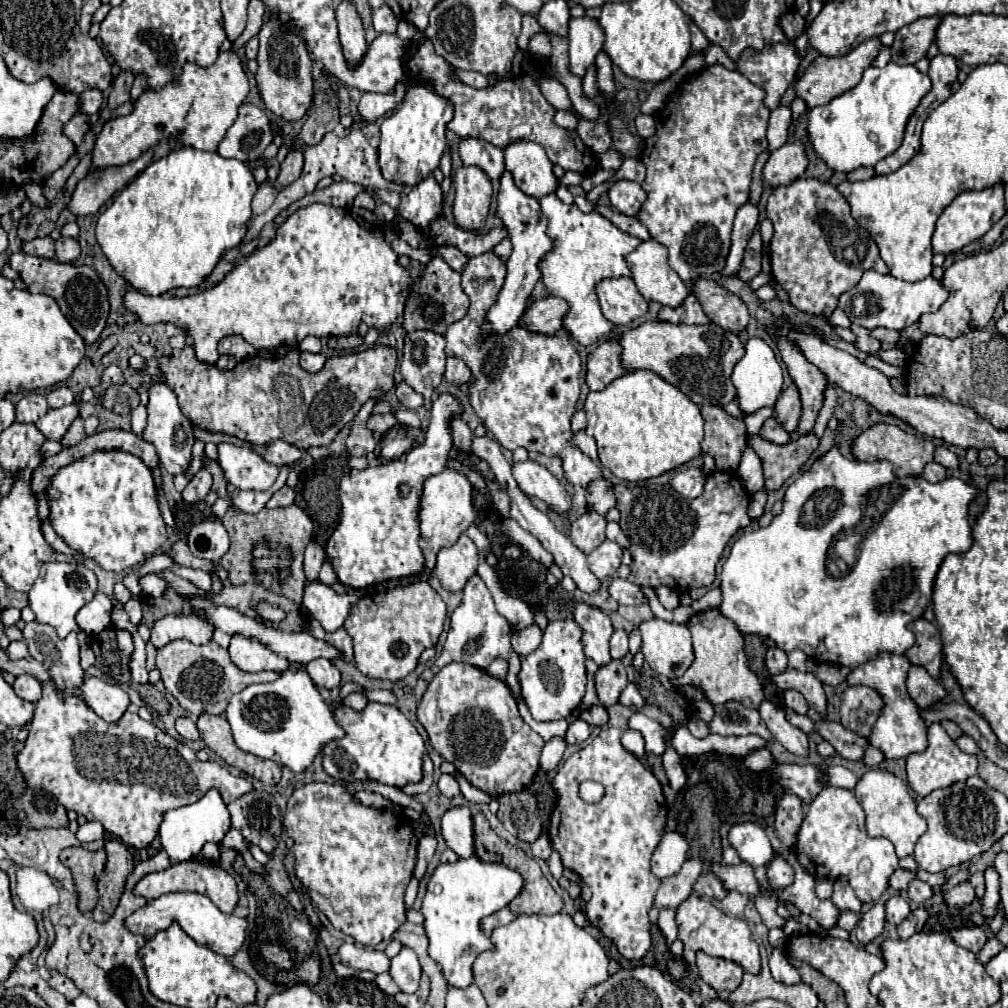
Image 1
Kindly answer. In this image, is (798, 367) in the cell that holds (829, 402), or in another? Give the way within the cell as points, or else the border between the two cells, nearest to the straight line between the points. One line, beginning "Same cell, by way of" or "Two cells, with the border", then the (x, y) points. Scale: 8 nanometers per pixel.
Two cells, with the border (812, 433), (816, 418), (822, 407), (822, 402), (824, 401), (824, 390), (829, 383)

